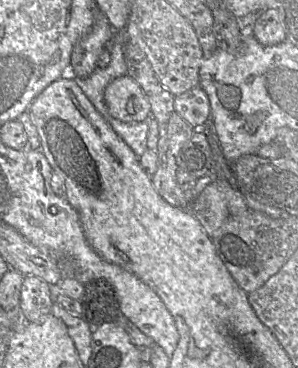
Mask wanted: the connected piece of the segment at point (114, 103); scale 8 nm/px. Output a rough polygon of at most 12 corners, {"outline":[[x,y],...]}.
{"outline":[[127,74],[104,97],[117,120],[152,118],[147,97]]}

